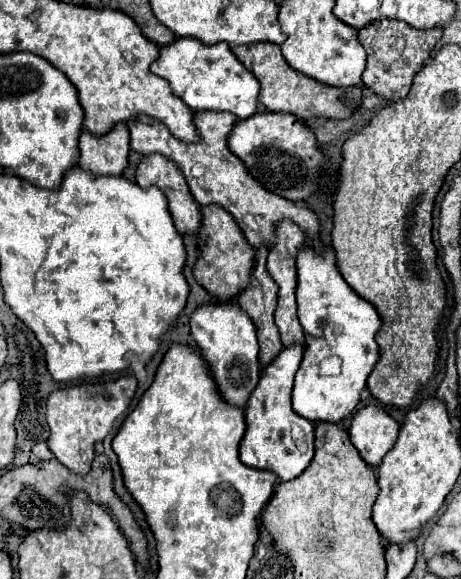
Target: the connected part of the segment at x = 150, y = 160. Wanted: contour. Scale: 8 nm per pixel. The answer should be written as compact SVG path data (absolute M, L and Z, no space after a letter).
M160 154L144 156L136 170L136 182L140 188L158 186L164 192L164 196L168 198L170 214L174 218L174 226L182 236L200 232L200 206L194 202L184 176L172 160L166 160Z

